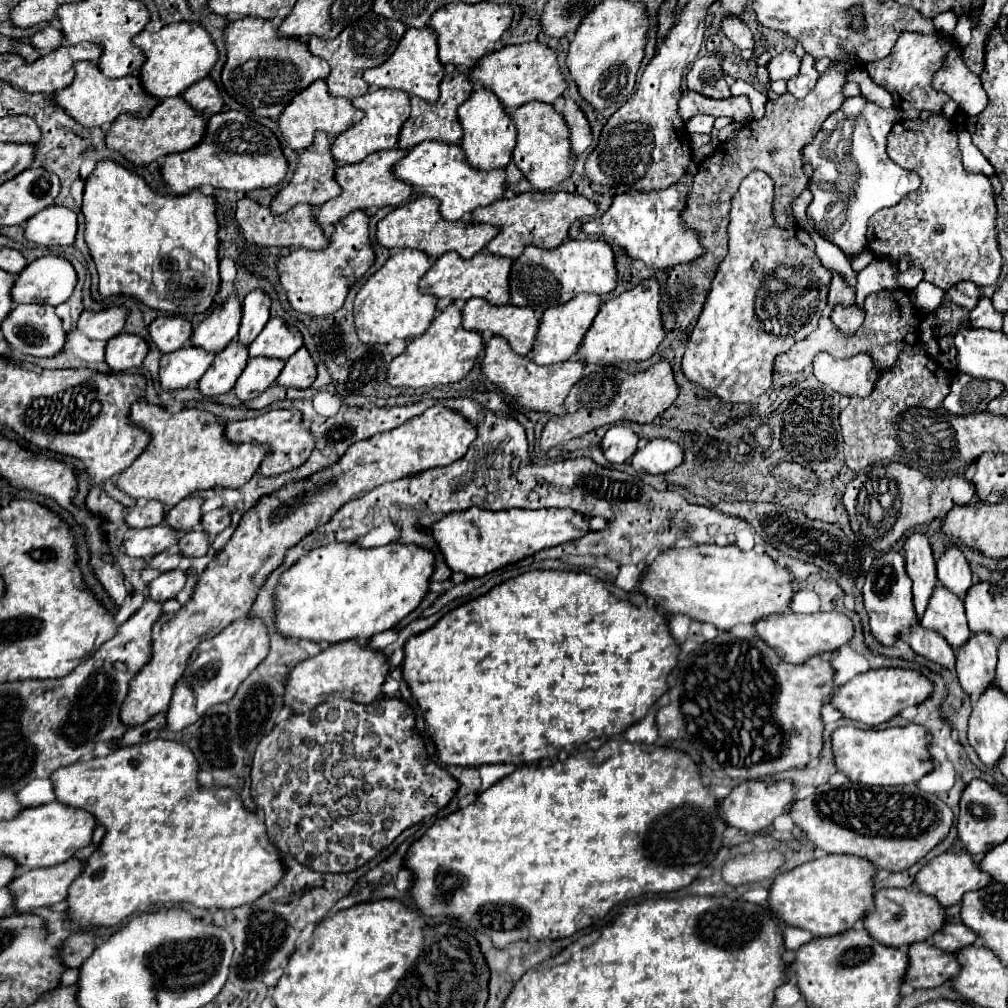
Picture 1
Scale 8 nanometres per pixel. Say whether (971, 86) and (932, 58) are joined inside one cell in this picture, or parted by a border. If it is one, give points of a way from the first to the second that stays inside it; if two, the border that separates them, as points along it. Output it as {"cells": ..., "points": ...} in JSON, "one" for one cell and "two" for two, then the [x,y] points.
{"cells":"two","points":[[950,39],[951,49],[949,49],[949,52],[943,59],[941,68],[932,76],[932,88],[934,88],[935,90],[945,92],[951,99]]}

